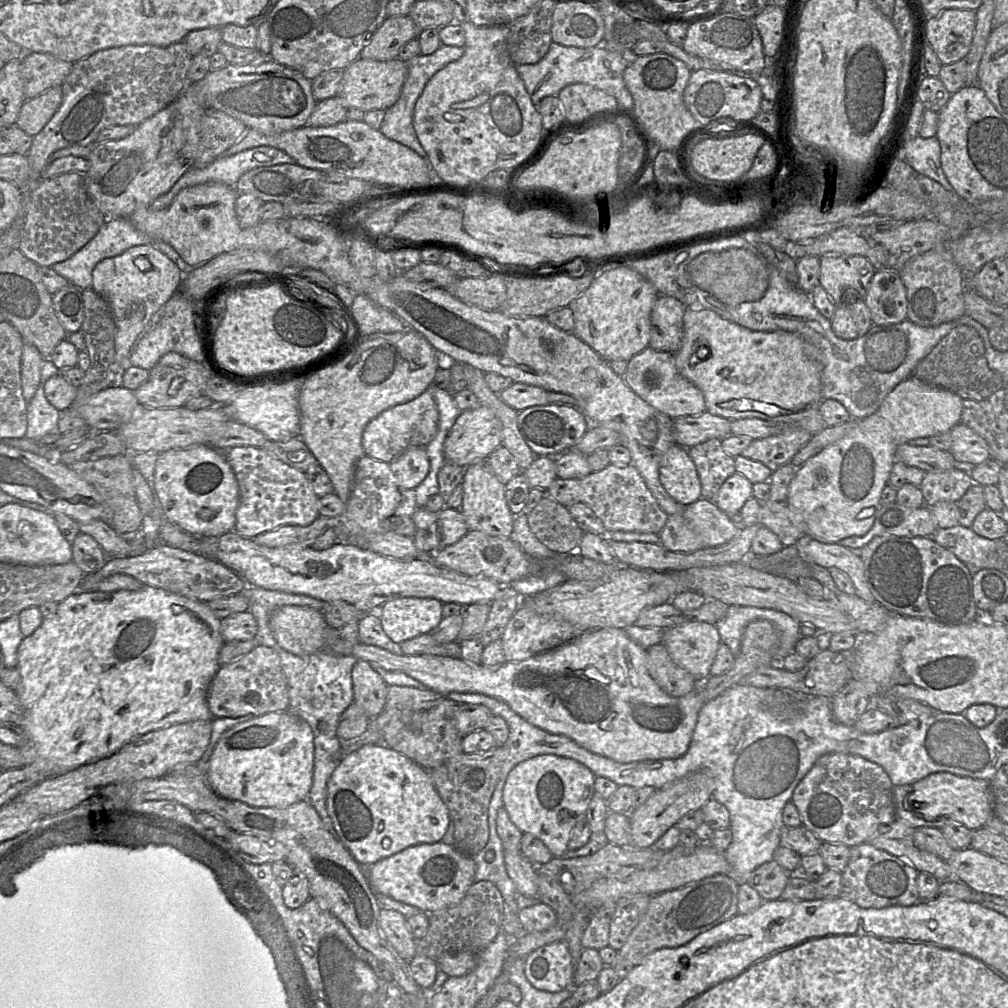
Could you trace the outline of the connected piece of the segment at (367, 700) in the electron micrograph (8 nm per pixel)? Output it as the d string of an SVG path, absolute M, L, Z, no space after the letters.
M357 660L352 669L354 702L361 707L370 720L385 708L389 686L364 660Z

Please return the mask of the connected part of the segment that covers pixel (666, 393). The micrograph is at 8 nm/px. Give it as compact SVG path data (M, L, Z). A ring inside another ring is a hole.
M648 346L628 361L623 379L641 399L672 419L697 416L707 411L702 391L678 372L674 353L658 351Z

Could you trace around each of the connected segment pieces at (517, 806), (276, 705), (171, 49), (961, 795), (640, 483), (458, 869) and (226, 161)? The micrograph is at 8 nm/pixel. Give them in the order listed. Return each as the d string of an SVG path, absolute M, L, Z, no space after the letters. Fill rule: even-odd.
M552 754L538 755L533 758L527 759L523 762L520 762L509 772L503 787L503 793L502 793L503 808L506 810L510 820L522 833L530 833L536 836L545 844L545 846L549 849L553 857L562 857L566 853L566 851L568 851L567 844L569 842L570 833L572 829L574 828L578 820L586 816L586 811L589 806L589 803L593 795L595 794L594 790L595 778L596 776L586 766L577 762L576 760Z
M257 645L242 657L221 665L208 690L208 707L214 718L236 718L248 714L255 717L289 709L289 693L278 653L270 647Z
M180 41L166 47L145 44L108 48L72 63L61 85L62 102L59 108L44 128L33 136L26 154L33 170L33 179L42 177L54 152L71 146L92 146L103 129L121 125L138 126L171 104L187 86L186 75L191 57L184 42Z
M935 772L913 784L895 786L893 798L896 819L917 827L941 829L945 824L958 822L971 830L986 825L994 815L990 781L957 776L950 772Z
M609 464L606 468L592 472L584 478L556 478L545 494L569 507L584 503L603 522L607 532L630 531L660 534L668 514L659 506L638 470L632 465Z
M443 842L408 847L392 856L364 866L368 881L376 893L413 905L425 913L458 904L475 882L475 862L454 845Z
M258 146L251 149L247 149L236 153L231 156L220 156L216 158L212 163L202 168L190 167L180 179L172 186L172 188L166 193L159 196L150 204L150 209L159 211L168 208L173 202L177 194L185 188L206 184L206 183L221 183L231 187L234 187L238 179L247 171L261 166L272 166L277 164L293 164L295 163L293 158L286 152L271 147L271 146Z

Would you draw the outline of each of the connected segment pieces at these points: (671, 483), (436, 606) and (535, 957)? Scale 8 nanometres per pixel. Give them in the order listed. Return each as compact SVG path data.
M673 445L663 455L659 477L665 491L682 506L693 504L702 497L701 483L688 450Z
M400 597L383 603L377 613L386 635L400 644L432 631L443 618L442 604L433 598Z
M554 941L531 952L525 958L524 971L536 989L548 992L573 989L575 966L564 941Z

